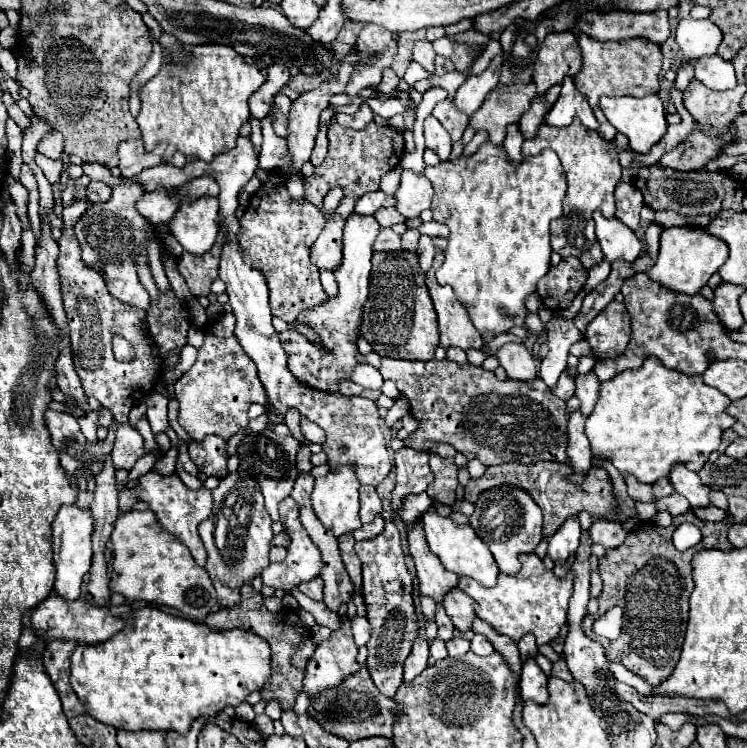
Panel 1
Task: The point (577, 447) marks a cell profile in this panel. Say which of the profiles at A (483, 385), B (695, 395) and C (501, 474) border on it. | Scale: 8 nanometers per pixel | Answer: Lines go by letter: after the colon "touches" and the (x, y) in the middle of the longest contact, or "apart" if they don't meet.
A: touches (567, 440)
B: touches (588, 438)
C: touches (583, 476)

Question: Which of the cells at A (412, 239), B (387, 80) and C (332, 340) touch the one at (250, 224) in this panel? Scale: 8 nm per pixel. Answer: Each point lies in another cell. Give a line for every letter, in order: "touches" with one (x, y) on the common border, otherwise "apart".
A: apart
B: apart
C: touches (310, 308)

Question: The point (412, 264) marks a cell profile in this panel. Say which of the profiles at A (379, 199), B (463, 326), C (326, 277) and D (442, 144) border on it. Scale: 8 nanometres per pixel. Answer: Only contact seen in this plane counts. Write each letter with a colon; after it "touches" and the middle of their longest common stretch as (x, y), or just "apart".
A: apart
B: touches (433, 307)
C: apart
D: apart

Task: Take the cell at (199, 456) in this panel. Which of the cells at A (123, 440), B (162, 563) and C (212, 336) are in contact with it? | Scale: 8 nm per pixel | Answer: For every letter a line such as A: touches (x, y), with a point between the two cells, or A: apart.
A: apart
B: apart
C: touches (211, 435)

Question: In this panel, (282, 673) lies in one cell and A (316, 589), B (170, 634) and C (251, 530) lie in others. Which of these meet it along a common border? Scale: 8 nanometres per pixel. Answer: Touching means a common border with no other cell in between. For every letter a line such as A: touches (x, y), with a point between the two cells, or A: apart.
A: apart
B: touches (258, 636)
C: touches (240, 597)

